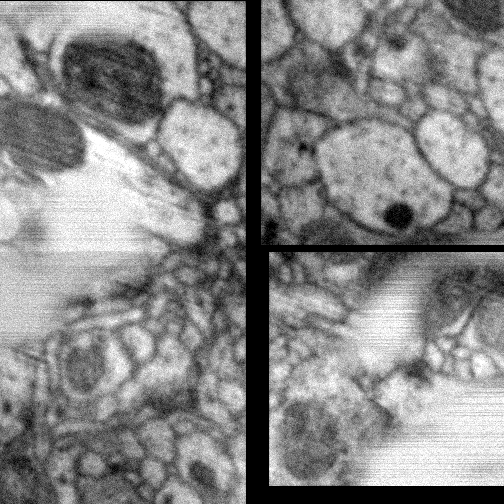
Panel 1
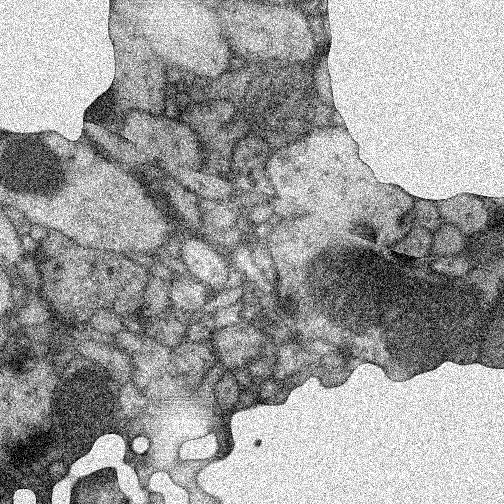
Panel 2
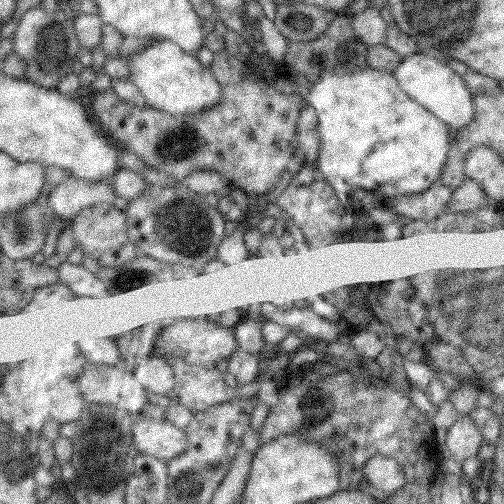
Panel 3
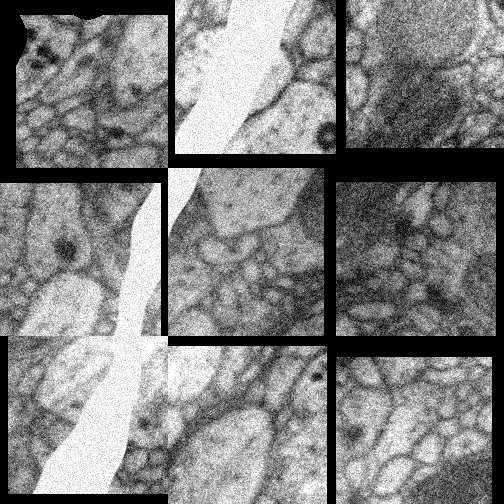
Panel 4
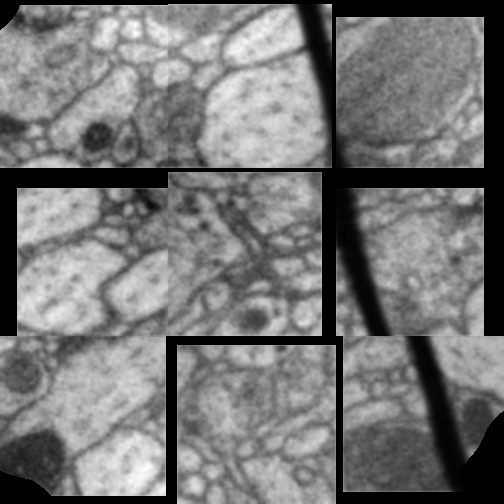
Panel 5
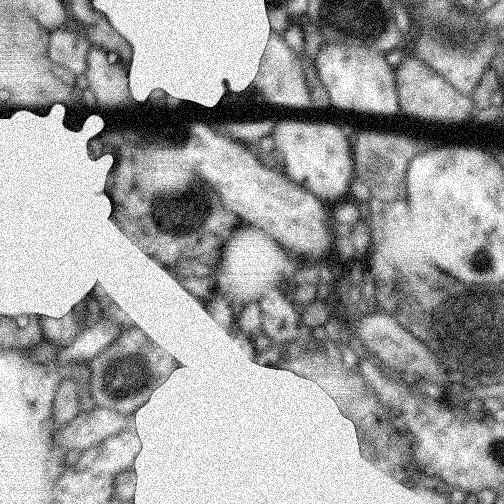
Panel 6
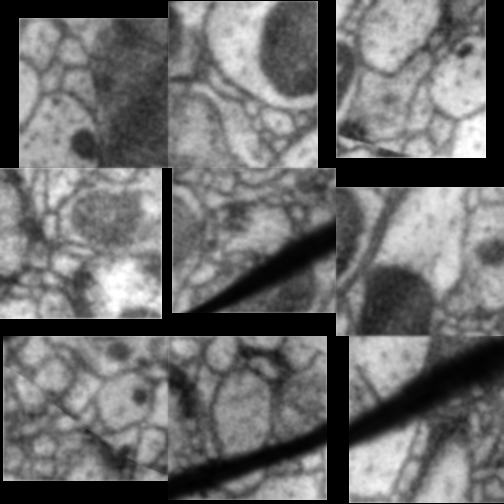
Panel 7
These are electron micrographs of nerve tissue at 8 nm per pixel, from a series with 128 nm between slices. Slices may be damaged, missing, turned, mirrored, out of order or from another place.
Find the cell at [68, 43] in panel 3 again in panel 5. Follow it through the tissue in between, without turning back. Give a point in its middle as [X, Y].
[19, 380]

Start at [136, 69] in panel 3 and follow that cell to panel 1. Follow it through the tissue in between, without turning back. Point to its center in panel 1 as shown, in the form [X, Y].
[206, 145]

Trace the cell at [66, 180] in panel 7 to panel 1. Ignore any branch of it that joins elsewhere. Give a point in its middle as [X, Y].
[141, 344]

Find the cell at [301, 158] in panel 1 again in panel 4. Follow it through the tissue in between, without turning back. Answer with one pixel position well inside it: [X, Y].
[238, 250]

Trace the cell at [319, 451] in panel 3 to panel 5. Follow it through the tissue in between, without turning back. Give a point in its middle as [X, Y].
[462, 336]

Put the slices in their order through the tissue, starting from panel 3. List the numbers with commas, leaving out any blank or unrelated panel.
3, 5, 4, 2, 7, 1, 6

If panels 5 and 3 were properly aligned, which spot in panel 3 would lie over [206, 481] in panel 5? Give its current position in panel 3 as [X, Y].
[29, 252]

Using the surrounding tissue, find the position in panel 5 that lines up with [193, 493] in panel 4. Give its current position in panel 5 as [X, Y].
[99, 372]

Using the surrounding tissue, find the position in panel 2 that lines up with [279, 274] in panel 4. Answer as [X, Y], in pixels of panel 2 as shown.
[271, 235]

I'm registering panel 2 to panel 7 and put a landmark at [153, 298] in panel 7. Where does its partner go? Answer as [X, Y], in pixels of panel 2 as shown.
[8, 432]

